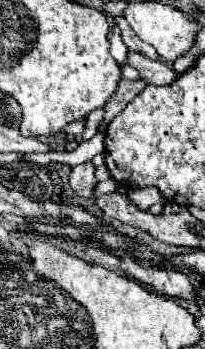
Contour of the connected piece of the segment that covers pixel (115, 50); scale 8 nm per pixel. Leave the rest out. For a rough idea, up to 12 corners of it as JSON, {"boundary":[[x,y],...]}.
{"boundary":[[118,27],[110,35],[110,55],[122,69],[126,63],[126,47]]}

